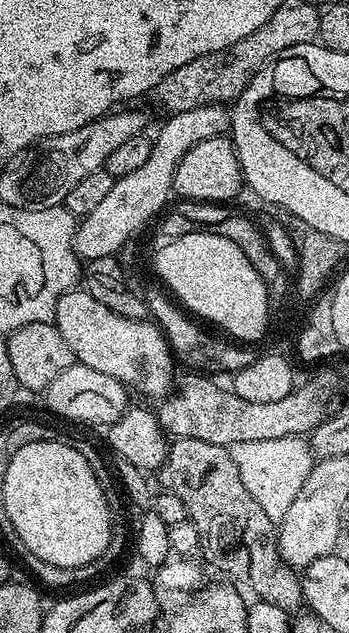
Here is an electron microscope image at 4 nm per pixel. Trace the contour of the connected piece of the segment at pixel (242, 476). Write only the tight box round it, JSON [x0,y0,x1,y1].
[232,436,315,523]

